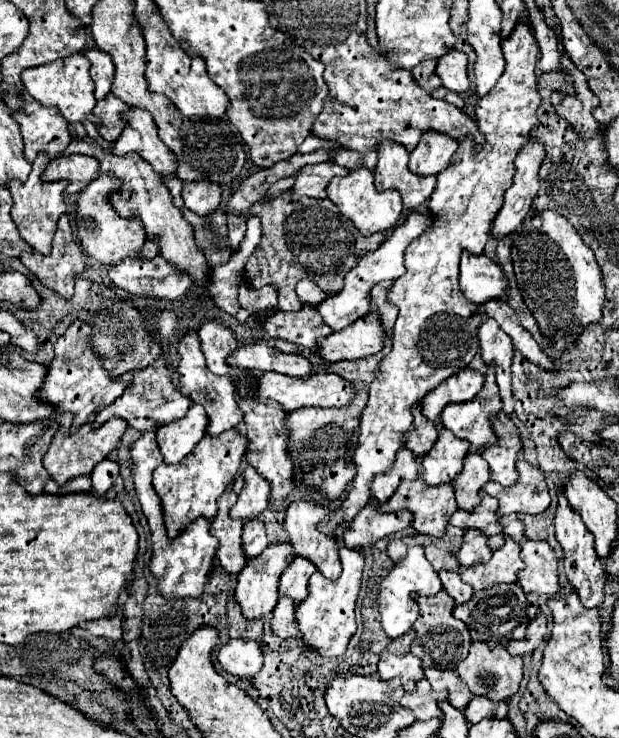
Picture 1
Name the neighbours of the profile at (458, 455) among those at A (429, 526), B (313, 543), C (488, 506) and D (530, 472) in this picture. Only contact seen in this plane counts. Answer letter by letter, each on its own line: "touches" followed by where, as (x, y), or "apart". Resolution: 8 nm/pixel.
A: touches (434, 485)
B: apart
C: apart
D: apart

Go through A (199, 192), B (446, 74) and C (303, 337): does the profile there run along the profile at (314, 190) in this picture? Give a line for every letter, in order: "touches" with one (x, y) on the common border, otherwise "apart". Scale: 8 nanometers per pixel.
A: apart
B: apart
C: apart

